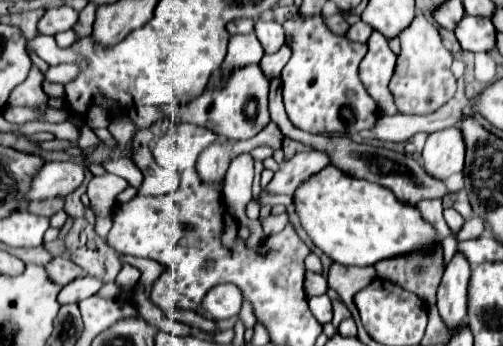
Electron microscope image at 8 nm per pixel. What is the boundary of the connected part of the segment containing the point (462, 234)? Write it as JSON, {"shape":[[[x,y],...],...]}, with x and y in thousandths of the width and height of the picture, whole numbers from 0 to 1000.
{"shape":[[[942,624],[942,630],[934,630],[934,636],[922,642],[918,665],[907,671],[903,688],[907,688],[911,699],[918,699],[918,694],[938,694],[938,688],[958,682],[958,671],[962,671],[962,636],[950,630],[950,624]]]}

